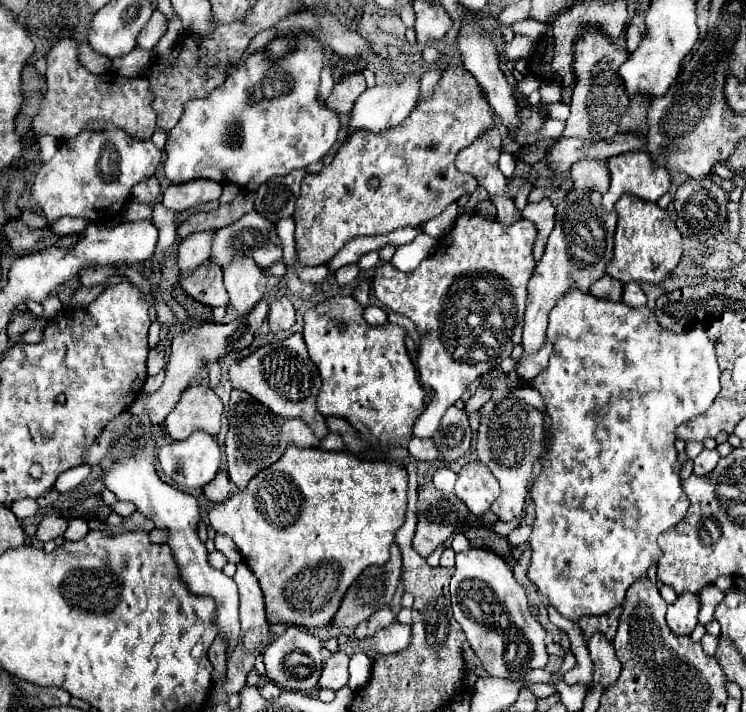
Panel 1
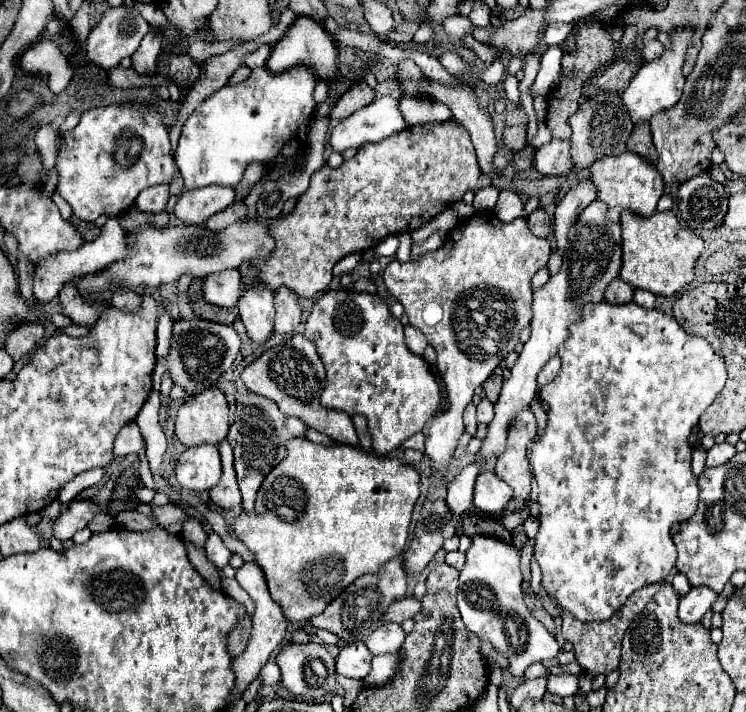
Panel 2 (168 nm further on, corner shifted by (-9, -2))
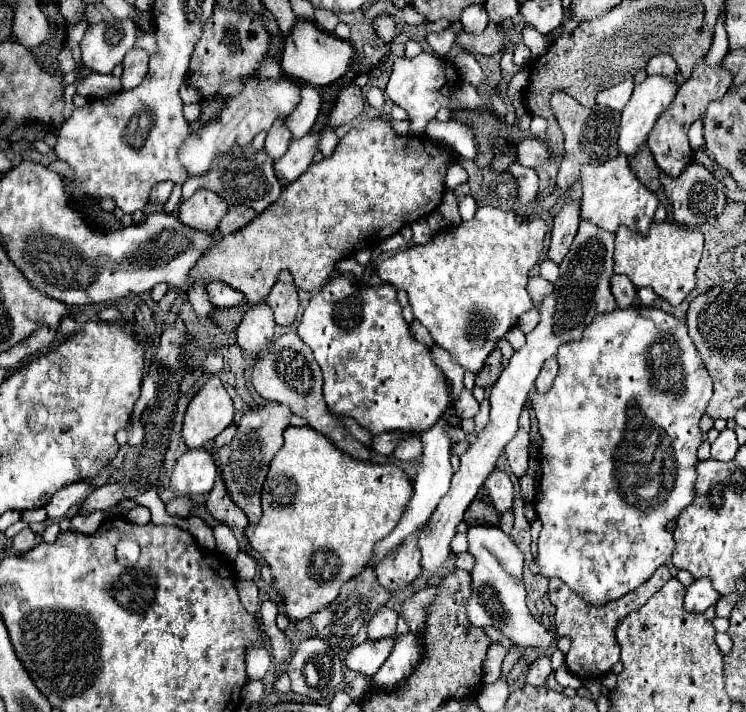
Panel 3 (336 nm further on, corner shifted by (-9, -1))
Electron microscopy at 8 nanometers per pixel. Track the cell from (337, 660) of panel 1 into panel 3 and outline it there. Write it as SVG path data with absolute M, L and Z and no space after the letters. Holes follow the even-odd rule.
M397 635L377 639L377 641L365 641L359 647L353 647L345 659L345 665L353 671L359 671L367 677L373 677L377 669L385 663L385 659L391 655L391 649L397 641Z

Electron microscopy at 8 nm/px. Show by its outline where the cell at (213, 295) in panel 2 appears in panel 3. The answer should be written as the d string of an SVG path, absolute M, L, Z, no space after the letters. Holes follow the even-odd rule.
M215 281L215 283L209 283L207 285L207 295L209 295L209 301L215 305L215 307L233 307L233 305L239 305L243 303L243 295L235 289L229 289L225 283L221 281Z

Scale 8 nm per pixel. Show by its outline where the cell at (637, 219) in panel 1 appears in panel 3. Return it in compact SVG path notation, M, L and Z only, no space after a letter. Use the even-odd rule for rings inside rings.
M663 221L653 223L647 235L629 231L629 227L619 227L615 233L615 267L613 273L623 273L631 283L641 287L651 287L659 297L671 305L679 305L695 287L695 269L703 253L703 235L679 227L675 223Z

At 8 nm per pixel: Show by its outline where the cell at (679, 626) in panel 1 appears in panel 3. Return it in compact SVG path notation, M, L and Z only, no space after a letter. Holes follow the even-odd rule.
M709 577L695 579L695 581L687 587L687 595L685 595L685 609L687 609L687 611L703 613L707 607L715 605L719 597L721 597L721 595L713 589L713 585L711 585Z

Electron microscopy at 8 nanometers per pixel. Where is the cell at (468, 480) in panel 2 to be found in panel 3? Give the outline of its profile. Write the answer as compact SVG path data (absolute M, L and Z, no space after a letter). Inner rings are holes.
M581 221L571 251L559 265L559 281L555 285L553 295L545 297L539 313L539 325L527 335L527 343L513 353L509 365L503 369L495 385L491 387L489 403L491 403L491 419L483 431L477 433L477 441L469 445L469 449L461 455L461 467L453 475L449 493L441 499L431 519L419 533L419 549L421 549L421 569L427 575L433 575L451 555L451 539L457 533L457 525L463 521L463 513L469 503L477 497L481 485L487 475L495 469L495 461L499 459L505 445L517 433L517 419L521 409L527 403L529 391L535 385L535 379L543 367L543 361L557 355L559 345L581 339L583 329L593 321L599 313L611 313L617 303L609 289L609 279L613 275L613 235L609 231L601 231L593 227L593 223Z

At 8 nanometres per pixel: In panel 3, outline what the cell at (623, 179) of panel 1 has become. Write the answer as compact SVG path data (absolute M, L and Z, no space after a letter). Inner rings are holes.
M621 155L615 159L609 159L603 165L585 165L581 169L579 181L583 187L581 219L587 219L593 225L597 225L609 233L615 233L619 225L625 225L641 235L645 235L649 231L653 213L659 205L659 199L655 193L651 193L647 187L643 187L637 181L633 171L629 169L629 163L625 163L625 159L621 159Z

